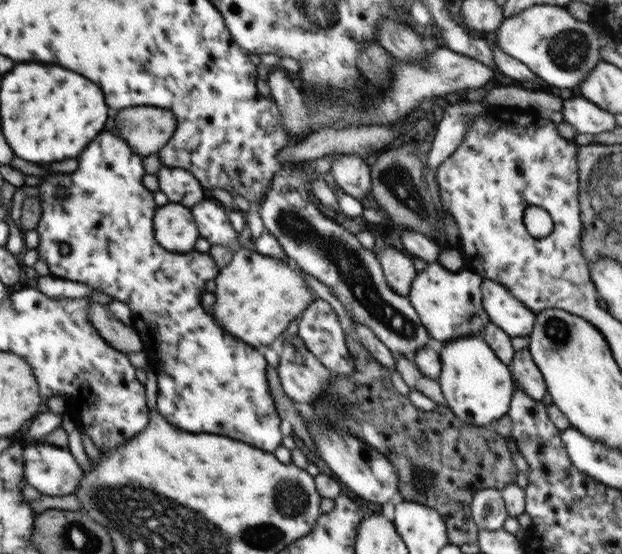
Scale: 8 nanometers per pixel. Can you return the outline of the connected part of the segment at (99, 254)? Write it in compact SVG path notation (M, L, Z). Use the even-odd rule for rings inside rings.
M102 131L99 133L99 137L93 139L85 147L85 151L79 155L79 165L74 172L64 173L60 178L56 178L55 176L41 178L41 185L38 186L39 194L36 197L43 206L41 221L39 221L39 225L36 227L36 231L39 233L39 244L36 247L37 253L47 263L50 273L54 277L88 285L92 289L101 291L105 295L111 295L113 299L122 301L125 305L129 306L131 315L133 316L133 328L135 328L135 331L140 335L143 342L144 350L147 353L148 365L153 370L153 377L157 377L157 410L171 425L189 433L210 432L215 435L223 435L235 441L242 441L253 447L262 450L267 449L267 451L271 452L282 445L281 439L283 433L281 433L281 429L279 428L281 427L281 418L279 417L270 387L268 386L266 376L267 361L257 348L247 345L244 341L233 337L233 334L221 329L217 325L217 321L215 321L216 317L211 312L208 313L205 311L205 307L201 304L201 295L206 292L205 283L209 279L214 280L220 272L209 252L202 253L195 249L193 252L185 254L174 254L161 247L161 244L155 239L153 218L158 205L154 200L154 192L145 189L145 185L141 181L143 180L143 176L147 174L143 168L143 158L141 154L135 153L133 148L121 136L111 133L111 131ZM63 245L69 247L69 253L65 253L65 255L61 253L61 247Z

